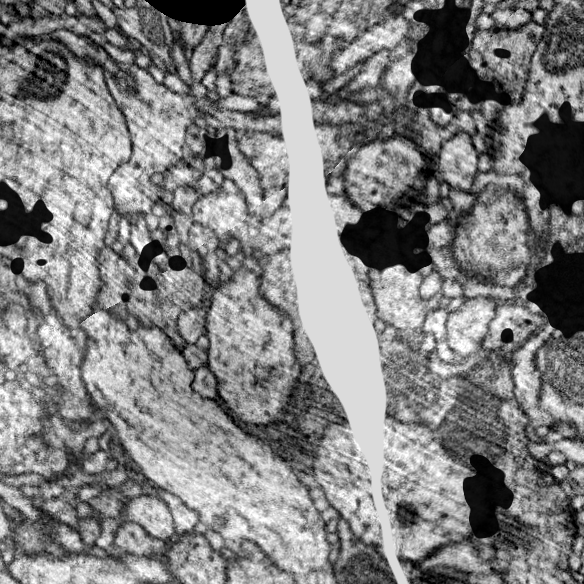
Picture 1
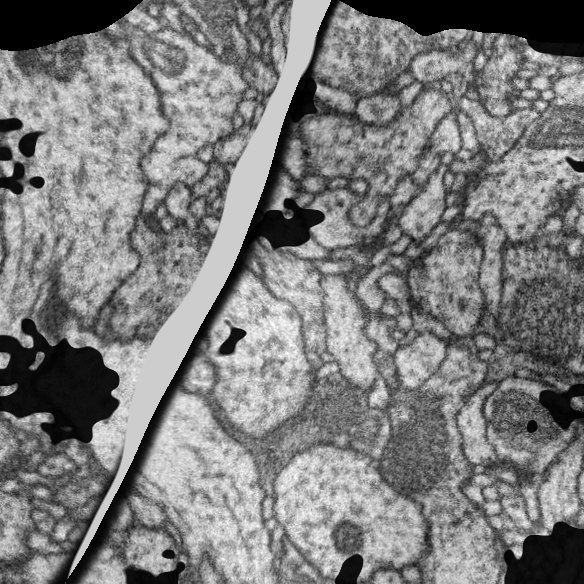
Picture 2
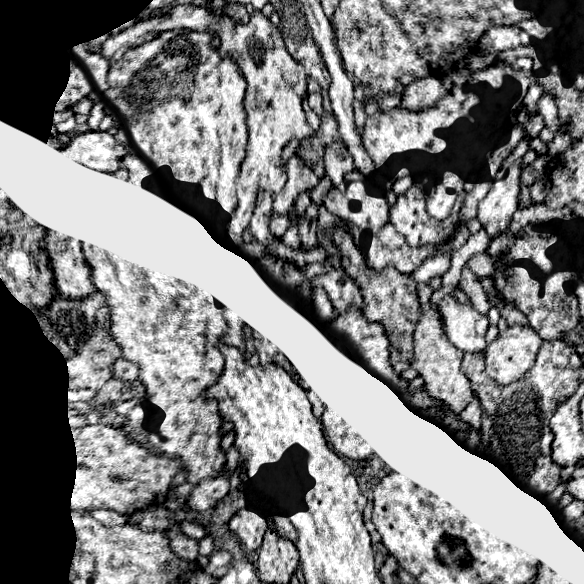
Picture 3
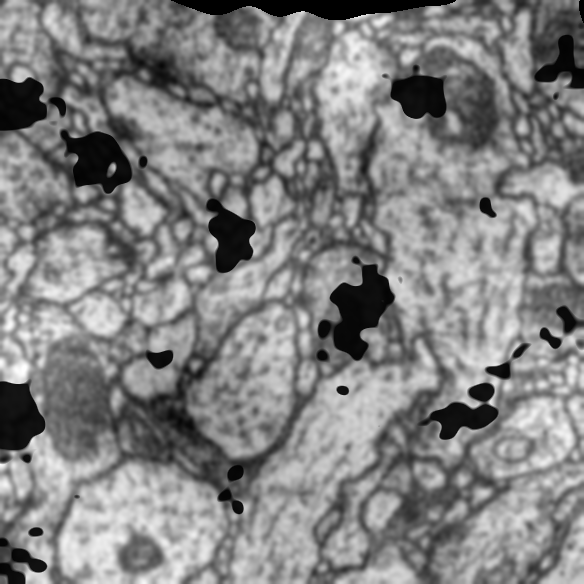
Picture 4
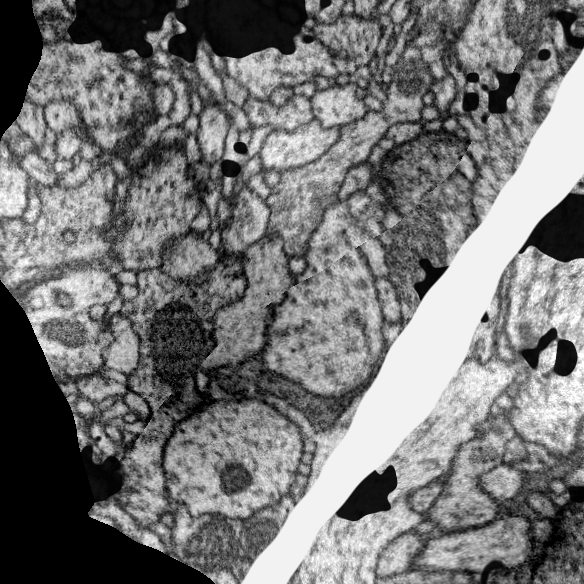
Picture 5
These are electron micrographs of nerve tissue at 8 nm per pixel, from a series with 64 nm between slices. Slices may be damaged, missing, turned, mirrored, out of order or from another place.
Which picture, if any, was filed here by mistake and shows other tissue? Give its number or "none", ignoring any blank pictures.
none

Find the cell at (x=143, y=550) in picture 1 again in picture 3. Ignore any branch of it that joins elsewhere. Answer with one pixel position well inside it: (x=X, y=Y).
(x=221, y=559)

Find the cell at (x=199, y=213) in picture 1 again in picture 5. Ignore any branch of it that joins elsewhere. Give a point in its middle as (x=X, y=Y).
(x=336, y=105)

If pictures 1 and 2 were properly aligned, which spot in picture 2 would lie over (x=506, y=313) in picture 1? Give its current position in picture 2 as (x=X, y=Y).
(x=453, y=356)

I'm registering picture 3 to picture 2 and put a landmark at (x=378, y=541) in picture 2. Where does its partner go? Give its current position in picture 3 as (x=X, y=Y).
(x=483, y=552)

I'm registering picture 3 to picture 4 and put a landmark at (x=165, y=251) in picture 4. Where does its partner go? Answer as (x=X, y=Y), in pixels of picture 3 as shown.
(x=472, y=261)

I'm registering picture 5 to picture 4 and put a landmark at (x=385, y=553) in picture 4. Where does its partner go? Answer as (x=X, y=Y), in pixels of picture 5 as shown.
(x=519, y=517)

